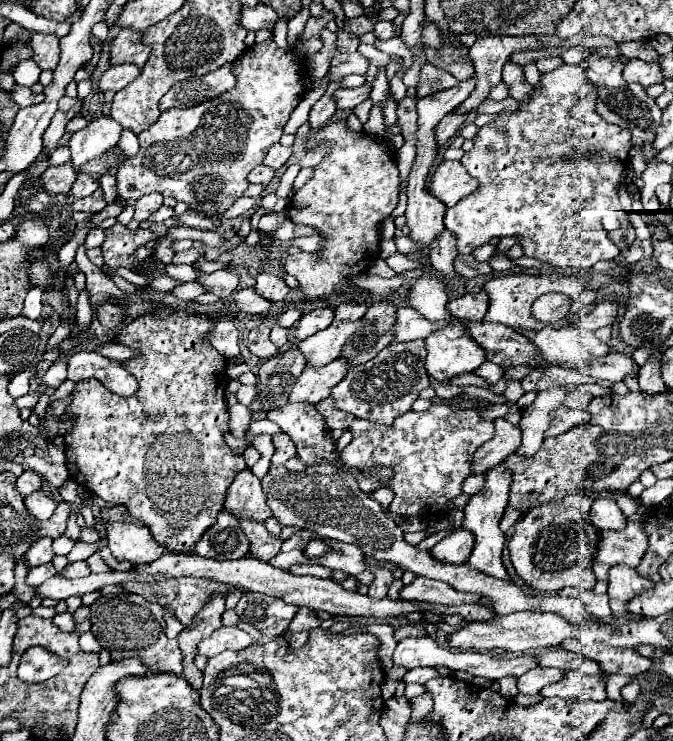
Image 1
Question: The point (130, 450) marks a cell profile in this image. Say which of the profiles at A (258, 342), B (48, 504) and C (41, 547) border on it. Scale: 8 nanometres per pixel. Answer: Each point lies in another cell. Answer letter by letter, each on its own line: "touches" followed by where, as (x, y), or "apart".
A: apart
B: apart
C: apart

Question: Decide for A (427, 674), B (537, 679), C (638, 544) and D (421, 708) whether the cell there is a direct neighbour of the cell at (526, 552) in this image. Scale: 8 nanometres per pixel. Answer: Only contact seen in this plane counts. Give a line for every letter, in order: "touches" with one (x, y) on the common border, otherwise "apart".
A: apart
B: apart
C: touches (596, 546)
D: apart

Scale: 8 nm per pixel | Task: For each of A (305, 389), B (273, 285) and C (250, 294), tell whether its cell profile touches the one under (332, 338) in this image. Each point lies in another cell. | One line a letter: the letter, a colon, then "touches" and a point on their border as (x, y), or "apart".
A: touches (325, 364)
B: apart
C: apart

